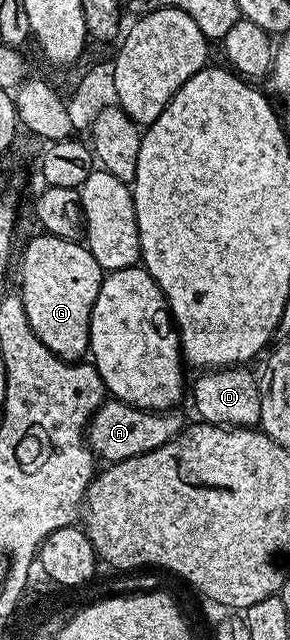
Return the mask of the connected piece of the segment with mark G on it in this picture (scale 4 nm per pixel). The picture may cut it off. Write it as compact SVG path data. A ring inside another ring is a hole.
M38 233L23 249L20 294L24 313L28 313L28 325L32 325L32 333L61 359L78 361L89 352L92 305L100 293L103 278L96 257L73 239Z

